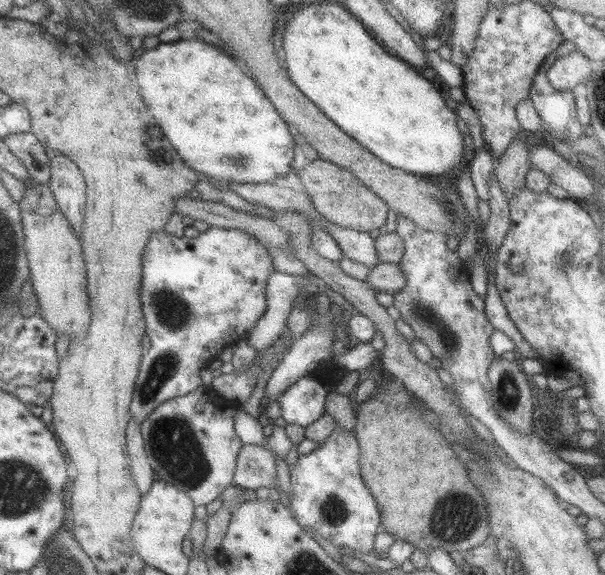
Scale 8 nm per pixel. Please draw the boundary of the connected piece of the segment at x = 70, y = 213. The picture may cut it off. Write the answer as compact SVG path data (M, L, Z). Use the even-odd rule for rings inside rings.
M56 153L50 160L50 177L46 185L50 188L59 212L65 217L66 222L71 227L71 231L75 232L75 235L80 237L81 240L81 228L86 203L86 184L77 165L65 155Z

